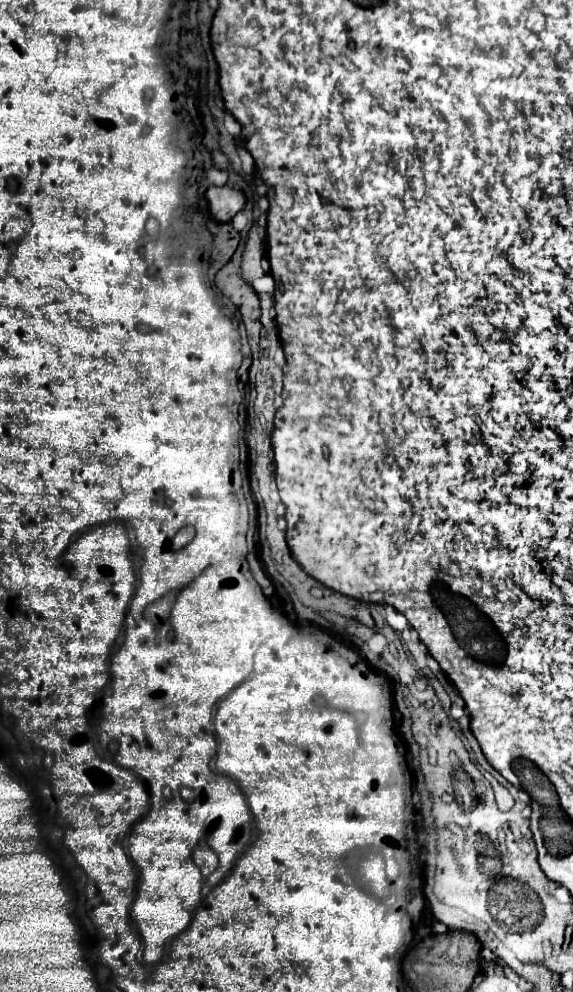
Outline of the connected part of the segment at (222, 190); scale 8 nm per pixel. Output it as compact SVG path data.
M222 185L222 187L208 187L206 199L210 203L210 213L216 221L230 221L246 203L246 197L240 189Z

